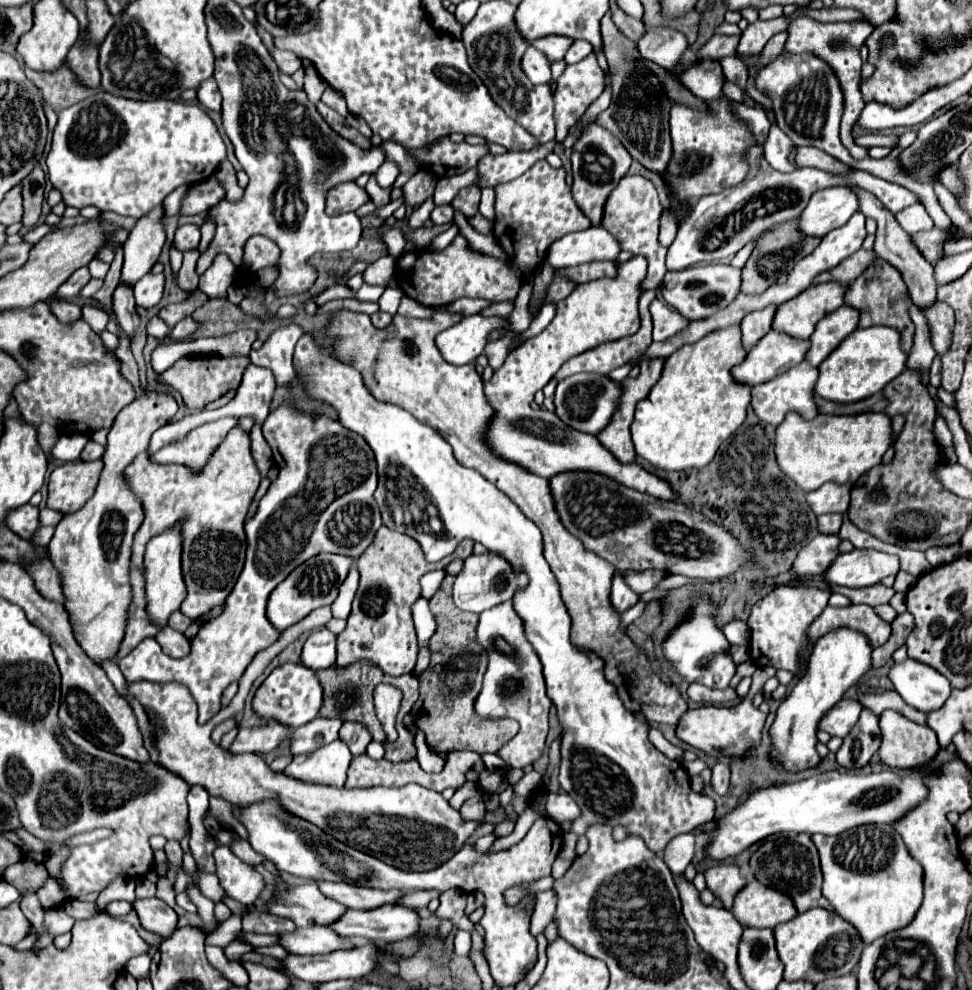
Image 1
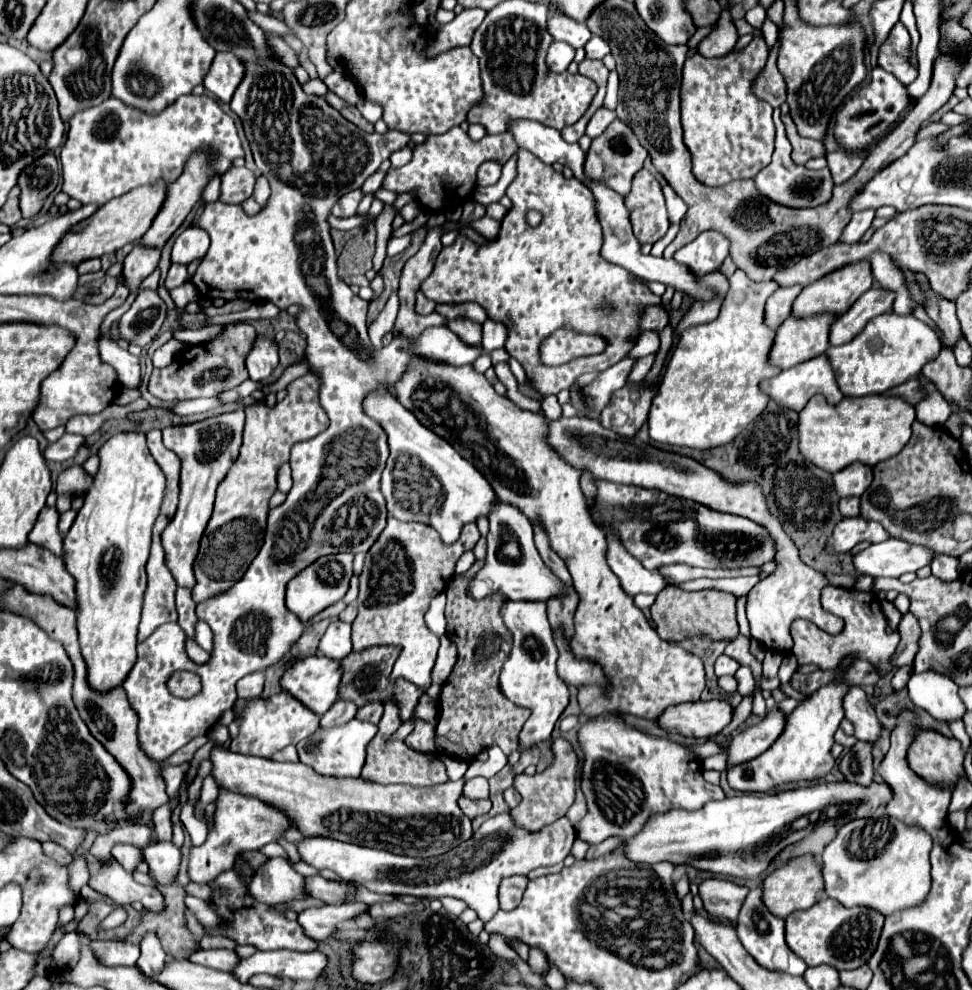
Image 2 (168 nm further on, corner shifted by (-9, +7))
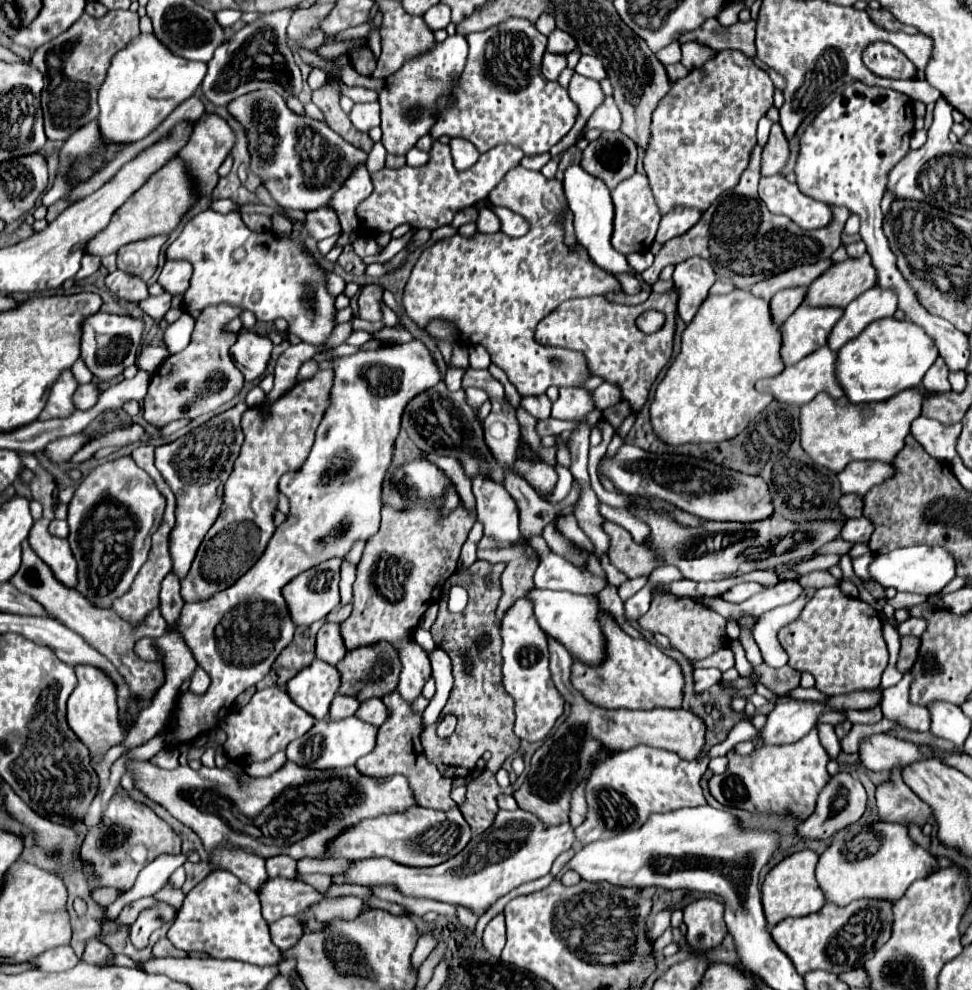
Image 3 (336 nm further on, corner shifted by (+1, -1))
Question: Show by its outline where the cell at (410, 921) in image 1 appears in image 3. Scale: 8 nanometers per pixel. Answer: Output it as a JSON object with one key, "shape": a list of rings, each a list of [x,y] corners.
{"shape":[[[282,917],[270,923],[270,937],[278,949],[286,951],[296,945],[298,935],[302,935],[302,919],[300,917]]]}

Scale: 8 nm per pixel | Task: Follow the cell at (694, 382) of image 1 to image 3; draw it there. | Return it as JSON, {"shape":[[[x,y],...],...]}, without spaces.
{"shape":[[[734,289],[728,295],[708,295],[682,333],[680,355],[670,365],[666,377],[656,389],[654,403],[650,405],[656,435],[670,445],[720,443],[740,435],[748,423],[774,399],[772,395],[756,393],[754,383],[762,377],[774,377],[786,367],[780,357],[780,347],[782,325],[772,319],[768,301],[756,299],[744,289]]]}

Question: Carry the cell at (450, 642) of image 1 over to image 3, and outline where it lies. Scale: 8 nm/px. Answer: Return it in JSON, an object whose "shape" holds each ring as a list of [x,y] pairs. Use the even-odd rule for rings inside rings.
{"shape":[[[476,561],[468,569],[458,569],[444,585],[440,597],[440,611],[438,619],[432,625],[432,639],[434,643],[444,649],[454,665],[454,687],[450,691],[450,699],[444,707],[444,713],[454,713],[458,717],[456,731],[448,739],[440,739],[436,735],[436,725],[428,725],[420,739],[424,753],[430,763],[438,767],[444,777],[468,777],[474,773],[476,761],[490,751],[492,757],[488,761],[488,769],[496,773],[502,763],[518,753],[520,739],[514,735],[514,699],[502,687],[502,657],[500,657],[500,623],[496,619],[498,599],[502,595],[500,589],[500,575],[504,571],[504,563],[490,565],[488,561]],[[492,573],[494,581],[488,587],[484,575]],[[452,585],[460,585],[468,591],[468,605],[462,613],[452,615],[446,607],[448,603],[448,589]],[[464,653],[466,659],[474,665],[472,673],[464,671]]]}

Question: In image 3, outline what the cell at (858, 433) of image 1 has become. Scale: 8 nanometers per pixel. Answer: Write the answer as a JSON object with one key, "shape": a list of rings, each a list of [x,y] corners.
{"shape":[[[906,389],[890,401],[874,405],[854,405],[846,397],[832,399],[828,393],[818,393],[800,411],[800,439],[806,453],[818,463],[840,473],[848,463],[862,459],[892,461],[904,447],[910,425],[922,413],[920,389]]]}

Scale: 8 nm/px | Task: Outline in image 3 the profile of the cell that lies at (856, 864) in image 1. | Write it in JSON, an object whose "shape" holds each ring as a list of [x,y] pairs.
{"shape":[[[872,823],[868,827],[850,827],[834,835],[832,845],[820,855],[816,877],[834,905],[848,905],[856,899],[888,899],[898,901],[904,891],[918,879],[938,869],[938,861],[916,841],[910,839],[902,823]]]}

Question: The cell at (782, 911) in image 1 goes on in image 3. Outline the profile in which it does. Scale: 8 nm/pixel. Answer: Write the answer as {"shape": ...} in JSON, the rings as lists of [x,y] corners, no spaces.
{"shape":[[[810,849],[792,853],[784,861],[780,861],[764,879],[762,883],[762,905],[764,905],[764,915],[768,925],[776,925],[786,917],[804,917],[810,915],[826,905],[826,897],[816,881],[816,863],[818,855]]]}

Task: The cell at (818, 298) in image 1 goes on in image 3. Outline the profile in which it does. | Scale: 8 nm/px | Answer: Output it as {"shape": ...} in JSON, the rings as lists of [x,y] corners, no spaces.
{"shape":[[[870,255],[858,259],[846,259],[832,265],[822,277],[808,287],[806,301],[812,307],[846,307],[858,295],[876,285],[876,269]]]}

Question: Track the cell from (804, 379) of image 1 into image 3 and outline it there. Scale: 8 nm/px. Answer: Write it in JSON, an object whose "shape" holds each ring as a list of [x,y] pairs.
{"shape":[[[830,347],[816,349],[814,353],[810,353],[808,357],[804,357],[796,365],[786,367],[782,373],[778,373],[772,379],[760,379],[756,383],[756,389],[764,391],[764,393],[772,393],[782,403],[798,403],[798,405],[812,401],[820,391],[826,391],[836,399],[844,395],[844,391],[836,379],[836,353]]]}

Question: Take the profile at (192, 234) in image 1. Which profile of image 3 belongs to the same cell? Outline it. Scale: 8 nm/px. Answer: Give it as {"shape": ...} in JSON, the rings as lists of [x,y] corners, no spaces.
{"shape":[[[166,261],[166,265],[160,271],[158,283],[162,285],[162,289],[166,293],[176,297],[176,295],[182,295],[188,289],[190,275],[192,275],[190,263],[186,263],[186,261]]]}

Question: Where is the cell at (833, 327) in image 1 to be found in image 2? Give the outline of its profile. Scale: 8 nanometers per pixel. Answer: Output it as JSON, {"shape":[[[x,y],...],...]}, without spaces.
{"shape":[[[868,289],[844,315],[840,315],[830,327],[830,345],[844,345],[852,341],[870,319],[886,313],[894,303],[894,293],[888,289]]]}

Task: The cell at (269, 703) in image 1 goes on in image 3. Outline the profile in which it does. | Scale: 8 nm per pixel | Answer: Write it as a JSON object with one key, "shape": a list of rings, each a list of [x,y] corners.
{"shape":[[[316,659],[312,665],[302,669],[302,673],[292,677],[286,687],[298,707],[314,719],[324,719],[340,687],[340,673],[336,667]]]}

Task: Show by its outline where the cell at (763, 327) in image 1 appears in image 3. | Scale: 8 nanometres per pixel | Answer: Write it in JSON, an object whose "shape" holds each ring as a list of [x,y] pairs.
{"shape":[[[792,287],[792,289],[786,289],[786,291],[778,291],[774,295],[774,299],[770,301],[774,321],[786,321],[800,307],[804,297],[806,297],[804,287]]]}

